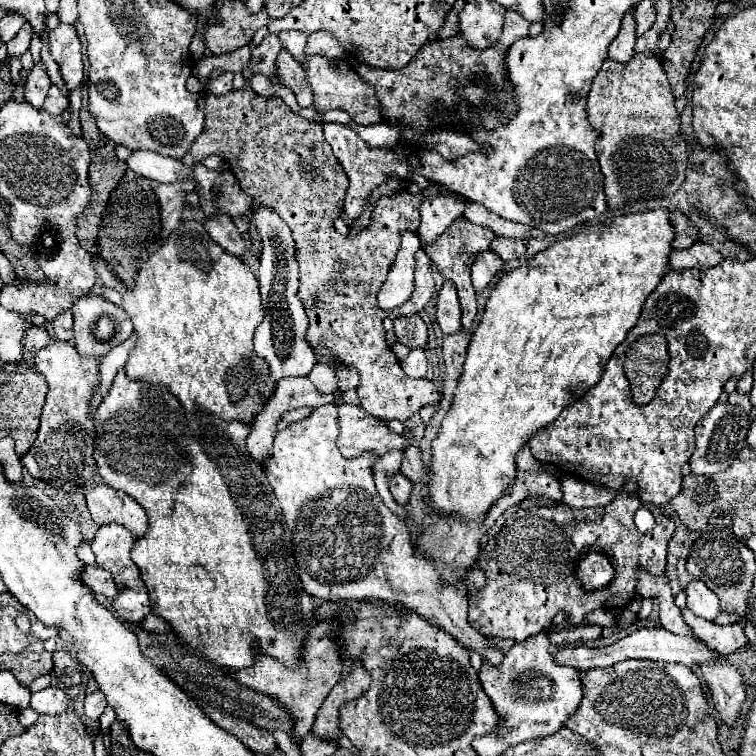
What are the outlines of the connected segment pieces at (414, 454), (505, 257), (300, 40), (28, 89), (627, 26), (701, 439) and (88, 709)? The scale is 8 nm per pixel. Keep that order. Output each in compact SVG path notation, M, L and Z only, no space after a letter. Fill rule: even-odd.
M406 445L404 449L404 461L400 467L400 473L404 477L408 477L412 483L430 483L430 467L426 467L426 463L422 461L422 453L418 447L414 445Z
M496 237L496 241L492 241L490 249L494 253L500 255L502 261L512 261L512 259L518 259L524 255L526 247L524 247L524 241L512 241L508 237Z
M282 31L280 41L282 41L284 49L288 53L292 53L294 59L302 65L314 93L314 105L320 111L342 109L358 125L374 125L374 123L384 121L384 117L380 113L380 101L376 97L376 91L366 81L362 81L362 77L354 71L354 67L348 67L348 63L340 61L340 59L329 59L321 55L304 55L306 35L300 31Z
M38 63L36 67L32 67L32 71L28 75L28 81L24 85L24 99L26 99L26 103L36 107L36 109L40 109L50 85L52 83L50 83L50 77L46 73L44 63Z
M634 7L624 15L622 21L622 29L618 33L618 37L612 41L610 49L608 49L608 57L618 61L618 63L628 63L634 55L634 43L636 43L636 21L634 21Z
M716 403L696 425L696 451L690 457L692 473L696 475L714 475L728 469L738 453L746 447L746 433L750 429L750 415L732 403Z
M94 691L92 695L86 697L86 701L84 701L84 715L86 715L88 719L98 721L98 717L102 715L104 709L106 709L106 701L104 701L104 697L100 695L100 691Z

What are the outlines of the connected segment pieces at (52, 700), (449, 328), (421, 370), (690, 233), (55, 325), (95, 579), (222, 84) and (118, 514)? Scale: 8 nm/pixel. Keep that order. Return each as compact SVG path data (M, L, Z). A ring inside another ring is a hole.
M42 689L38 693L32 693L30 707L38 713L58 715L68 709L68 697L62 689Z
M444 281L440 289L436 315L438 315L438 325L442 333L456 333L460 329L460 303L452 281Z
M422 349L410 351L410 355L406 359L400 361L404 373L412 379L424 379L426 377L426 355Z
M672 211L670 213L670 219L672 219L672 225L676 229L676 237L672 241L672 247L674 249L688 249L690 245L694 245L700 239L698 229L690 223L690 219L684 213Z
M64 311L60 313L54 321L52 321L52 331L56 335L58 341L68 341L72 343L74 335L72 335L72 313L70 311Z
M90 565L84 567L80 581L84 581L88 585L88 589L92 589L92 593L96 593L96 595L102 593L108 599L114 599L118 593L118 587L112 581L112 575L108 575L108 571L102 567L90 567Z
M222 73L220 77L210 81L208 93L212 93L212 95L226 95L228 91L232 91L232 79L234 79L234 73Z
M100 485L86 491L88 511L98 525L118 523L132 531L134 537L142 537L148 531L146 511L126 493L116 491L108 485Z

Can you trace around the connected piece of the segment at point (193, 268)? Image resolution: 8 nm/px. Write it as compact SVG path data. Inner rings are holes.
M184 221L142 265L136 277L136 287L120 287L118 291L124 299L122 307L138 333L138 343L124 365L128 379L140 379L168 389L190 415L204 411L218 415L224 421L240 421L246 425L254 423L256 415L272 397L276 381L270 379L266 361L252 349L252 337L264 319L264 309L258 281L242 259L228 255L220 245L216 245L208 237L204 225Z

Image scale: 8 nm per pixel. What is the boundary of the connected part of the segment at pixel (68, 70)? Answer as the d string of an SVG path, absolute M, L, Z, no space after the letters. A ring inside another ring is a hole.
M60 23L56 29L50 31L48 37L50 37L50 51L54 55L54 61L60 65L60 73L68 91L78 89L84 77L84 61L74 25Z

